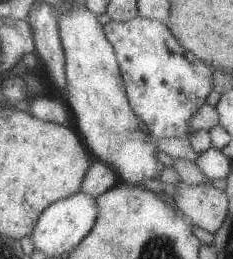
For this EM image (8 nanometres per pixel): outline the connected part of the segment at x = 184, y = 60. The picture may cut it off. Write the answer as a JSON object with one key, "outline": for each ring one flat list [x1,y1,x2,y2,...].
{"outline":[[136,16,126,22,108,21,102,25,102,32,114,49,128,104,149,134,157,139,187,137,192,114,205,104,212,90,212,70,186,52,158,20]]}

